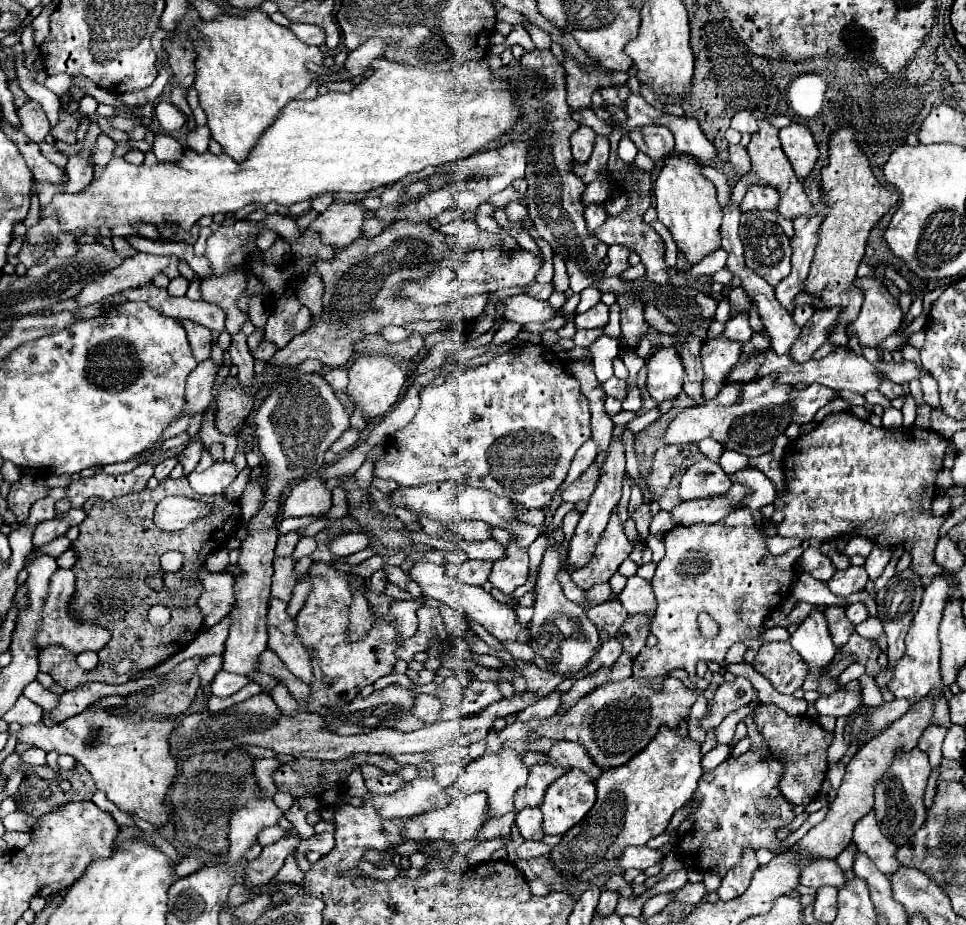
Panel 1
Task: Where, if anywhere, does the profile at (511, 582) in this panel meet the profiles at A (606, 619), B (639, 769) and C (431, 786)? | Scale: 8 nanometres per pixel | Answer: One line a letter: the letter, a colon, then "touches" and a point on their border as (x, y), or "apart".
A: apart
B: apart
C: apart

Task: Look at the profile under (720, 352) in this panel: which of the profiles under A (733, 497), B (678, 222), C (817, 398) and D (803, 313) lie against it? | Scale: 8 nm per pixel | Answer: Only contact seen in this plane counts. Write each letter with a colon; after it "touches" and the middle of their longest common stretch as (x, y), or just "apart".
A: apart
B: apart
C: apart
D: apart

